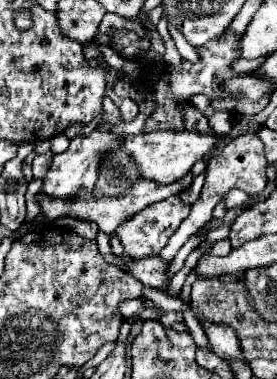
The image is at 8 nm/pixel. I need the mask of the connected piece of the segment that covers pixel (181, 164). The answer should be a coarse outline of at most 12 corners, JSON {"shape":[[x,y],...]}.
{"shape":[[217,133],[129,135],[139,177],[167,185],[187,175]]}

